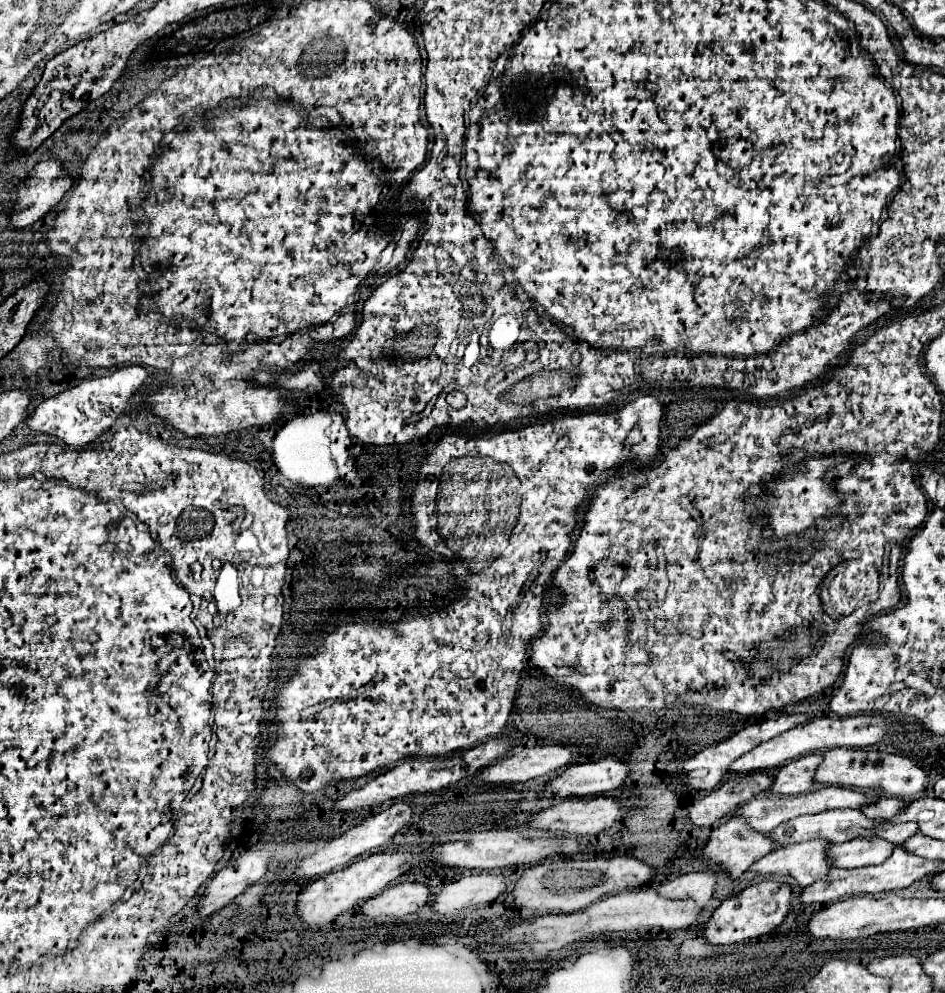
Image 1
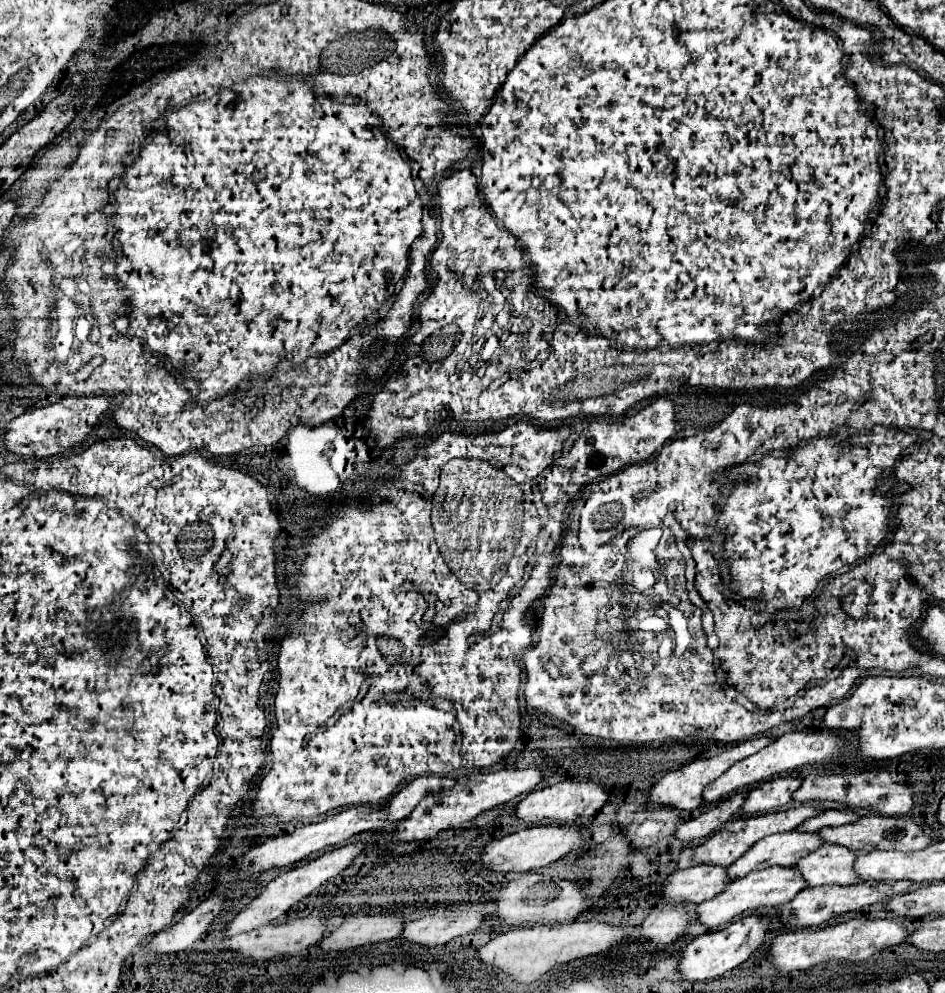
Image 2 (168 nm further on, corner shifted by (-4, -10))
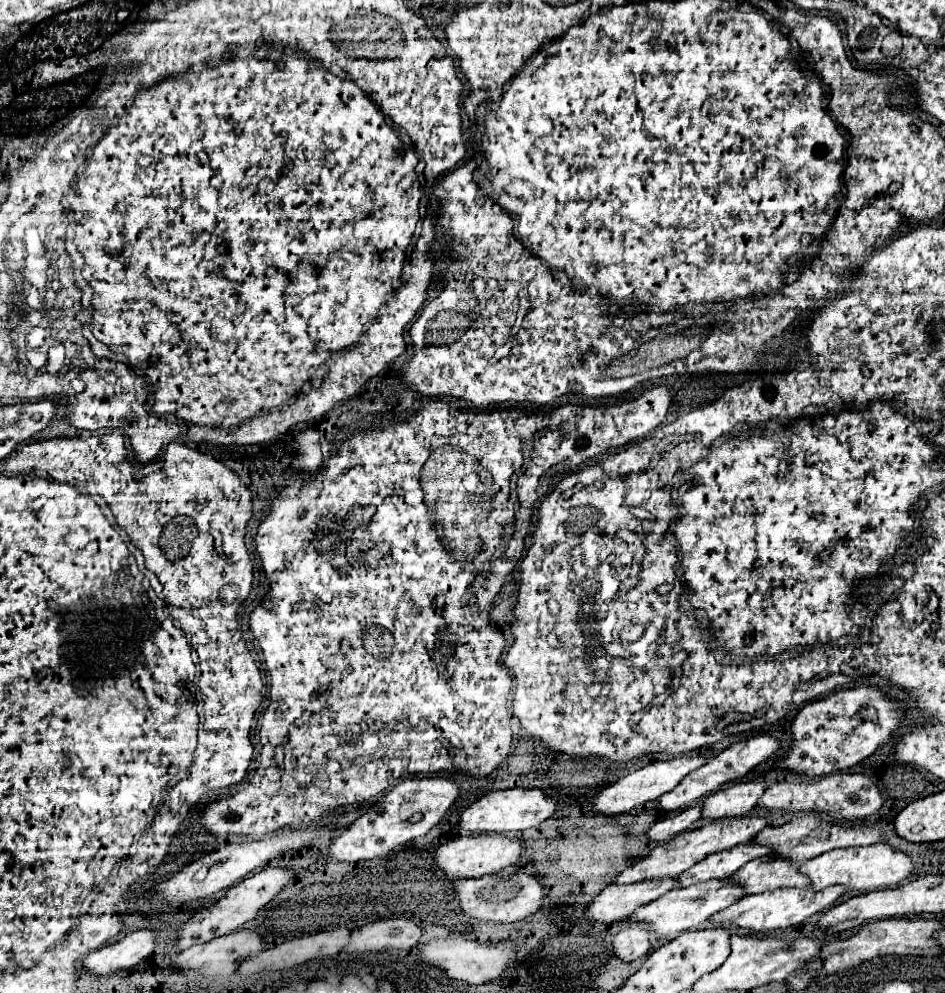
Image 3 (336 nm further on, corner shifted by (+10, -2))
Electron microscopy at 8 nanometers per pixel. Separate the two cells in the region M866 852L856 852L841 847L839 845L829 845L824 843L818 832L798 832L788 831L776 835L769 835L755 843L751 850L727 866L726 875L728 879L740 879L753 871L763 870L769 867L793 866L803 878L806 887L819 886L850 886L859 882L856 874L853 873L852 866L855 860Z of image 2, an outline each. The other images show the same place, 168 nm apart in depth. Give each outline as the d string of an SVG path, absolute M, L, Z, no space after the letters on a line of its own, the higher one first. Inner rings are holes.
M788 831L776 835L769 835L755 843L751 850L727 866L728 879L740 879L753 871L769 867L789 867L796 864L796 860L817 851L824 841L818 832Z
M823 843L817 851L796 860L793 869L799 872L806 887L850 886L859 882L852 866L861 855L866 855L866 852Z

